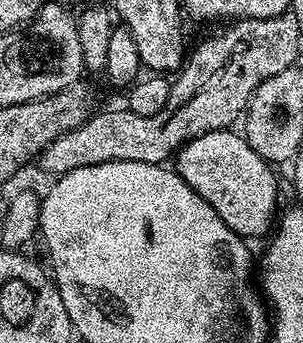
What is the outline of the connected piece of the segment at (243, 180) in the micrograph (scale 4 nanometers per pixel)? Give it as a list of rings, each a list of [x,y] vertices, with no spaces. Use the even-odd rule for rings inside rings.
[[[232,128],[215,130],[190,139],[181,150],[176,151],[174,169],[182,176],[182,180],[186,180],[186,184],[190,184],[190,188],[194,188],[194,192],[198,192],[198,196],[202,196],[202,200],[206,200],[206,204],[210,204],[210,208],[214,208],[214,212],[218,212],[218,216],[222,216],[224,223],[234,233],[245,240],[253,240],[252,238],[262,237],[268,229],[273,229],[272,217],[276,214],[276,174],[269,162],[258,156],[254,148],[250,148],[243,133],[236,131],[235,134],[234,131]]]

